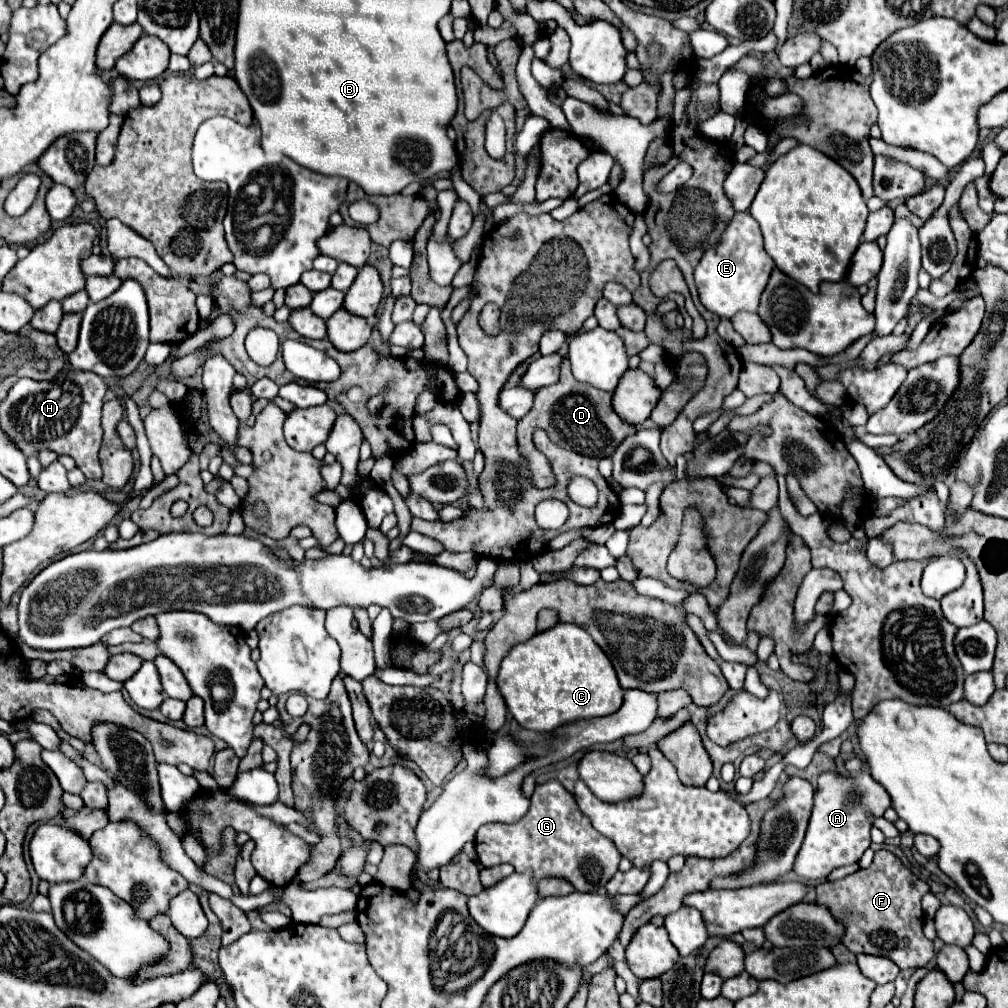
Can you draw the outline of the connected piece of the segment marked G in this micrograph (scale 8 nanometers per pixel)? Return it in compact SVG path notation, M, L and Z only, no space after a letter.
M548 780L536 784L530 800L530 810L518 822L492 822L478 830L476 852L482 866L510 862L516 872L526 872L530 868L536 882L542 878L562 878L578 892L592 892L598 886L606 886L606 882L616 874L622 856L612 840L592 828L590 820L580 812L574 796L558 780Z

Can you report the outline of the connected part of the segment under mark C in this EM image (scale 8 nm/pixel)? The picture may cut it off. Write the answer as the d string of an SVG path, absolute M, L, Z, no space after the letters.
M558 622L550 630L538 632L526 642L514 644L512 650L500 662L500 672L496 682L514 720L522 728L534 732L550 732L578 718L614 714L622 706L622 698L624 698L624 690L620 688L616 680L616 672L608 656L602 652L602 648L582 628L576 628L576 624L562 624L562 622Z

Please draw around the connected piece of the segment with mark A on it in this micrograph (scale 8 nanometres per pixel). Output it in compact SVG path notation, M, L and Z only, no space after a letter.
M866 766L862 768L862 772L852 774L852 778L844 778L832 772L820 774L812 818L808 824L804 844L796 856L794 872L806 880L824 880L834 868L858 862L864 850L870 846L872 824L868 822L866 812L882 816L888 806L890 806L888 792L872 780Z

